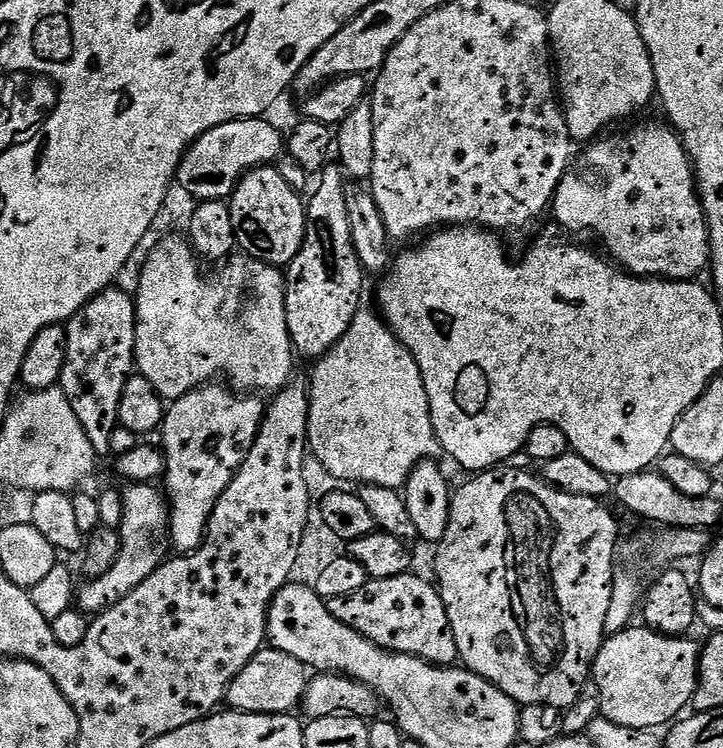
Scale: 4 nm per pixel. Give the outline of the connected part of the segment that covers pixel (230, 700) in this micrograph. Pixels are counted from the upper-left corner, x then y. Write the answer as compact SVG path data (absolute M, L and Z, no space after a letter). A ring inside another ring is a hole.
M266 646L260 649L231 683L226 702L231 709L239 712L283 715L293 711L292 708L303 701L307 681L308 670L304 664L277 648Z

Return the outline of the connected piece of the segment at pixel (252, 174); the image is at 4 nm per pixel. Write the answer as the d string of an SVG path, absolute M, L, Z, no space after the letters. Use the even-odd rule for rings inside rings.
M276 166L251 168L233 190L230 203L236 246L243 255L263 264L286 266L302 250L308 217L306 204L301 193L291 188Z

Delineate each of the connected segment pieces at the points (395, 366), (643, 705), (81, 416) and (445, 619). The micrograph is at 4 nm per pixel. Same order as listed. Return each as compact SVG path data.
M361 310L350 322L350 330L315 365L308 398L308 446L311 455L316 455L317 462L336 480L349 480L352 486L373 484L400 490L422 461L439 457L442 449L436 441L418 362L383 319L372 312Z
M629 626L622 632L611 633L592 664L594 688L596 684L597 690L600 691L599 715L618 726L660 730L660 727L663 729L671 725L685 711L683 708L687 709L691 705L692 695L700 677L701 645L688 640L692 638L687 635L664 636L660 632L651 632L647 626L636 627Z
M120 286L98 293L67 321L66 329L66 358L58 386L66 394L82 430L86 430L86 438L90 438L90 446L97 457L104 458L110 453L110 438L120 423L122 390L126 390L126 382L133 375L136 363L136 301L133 293L123 292Z
M405 574L381 580L369 579L358 594L346 598L334 598L328 601L328 608L334 618L346 626L358 630L370 642L390 652L401 652L407 656L416 656L429 664L452 666L458 660L458 646L450 630L450 618L442 602L437 585L423 580L420 576Z

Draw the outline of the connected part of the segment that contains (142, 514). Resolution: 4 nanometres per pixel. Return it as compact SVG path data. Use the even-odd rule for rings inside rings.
M129 483L127 487L122 492L124 517L119 527L122 547L114 566L110 566L106 574L97 580L88 580L81 592L79 589L78 608L85 614L99 614L122 602L126 594L142 586L142 582L146 582L146 578L150 578L150 574L160 568L170 552L170 509L165 493L155 483Z

